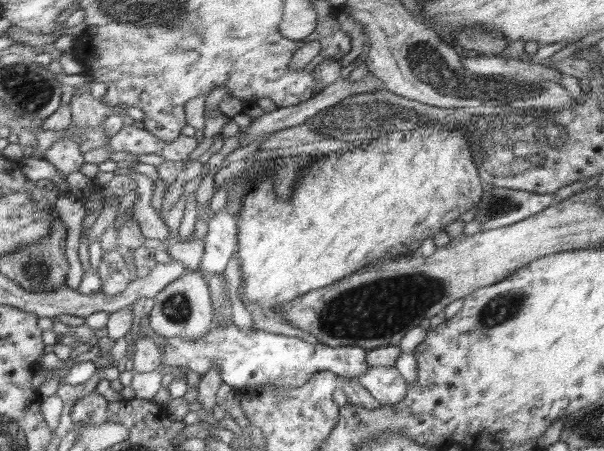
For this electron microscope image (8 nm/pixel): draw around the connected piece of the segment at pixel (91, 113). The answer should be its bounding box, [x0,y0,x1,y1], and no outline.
[69,87,116,128]

